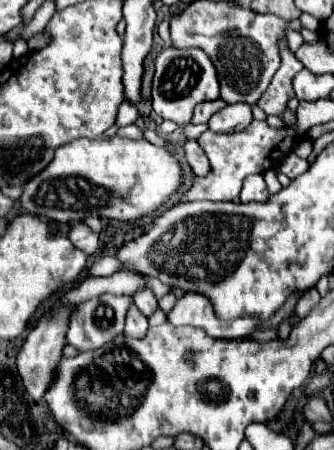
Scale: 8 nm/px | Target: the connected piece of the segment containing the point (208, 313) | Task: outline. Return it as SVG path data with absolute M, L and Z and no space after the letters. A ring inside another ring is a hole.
M185 293L177 299L175 307L167 313L171 325L191 325L201 327L213 339L241 339L259 327L259 319L239 317L235 321L221 321L205 295Z

